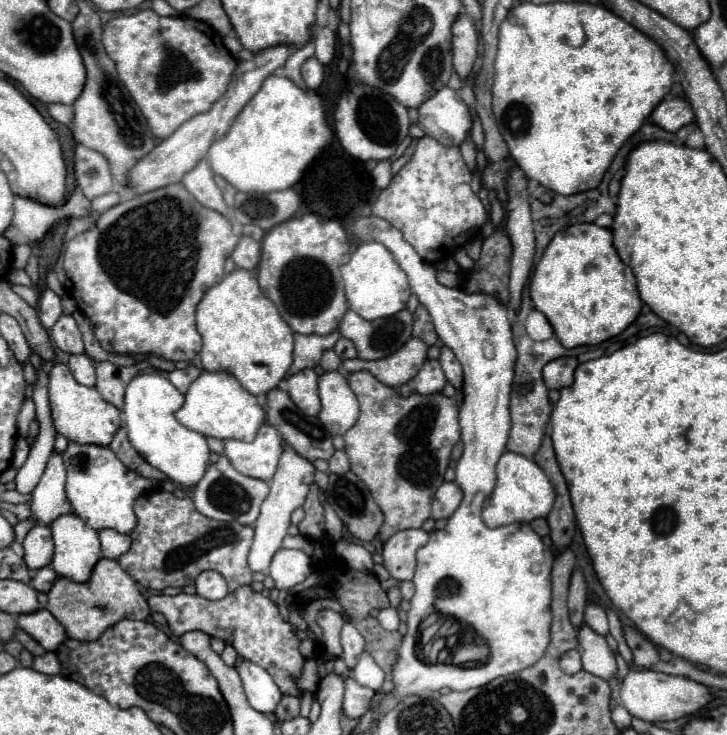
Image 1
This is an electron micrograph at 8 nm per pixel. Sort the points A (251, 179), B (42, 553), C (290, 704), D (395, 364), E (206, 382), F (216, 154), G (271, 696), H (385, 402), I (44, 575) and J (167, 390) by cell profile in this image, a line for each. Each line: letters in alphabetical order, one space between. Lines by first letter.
A F
B
C
D
E
G
H
I
J

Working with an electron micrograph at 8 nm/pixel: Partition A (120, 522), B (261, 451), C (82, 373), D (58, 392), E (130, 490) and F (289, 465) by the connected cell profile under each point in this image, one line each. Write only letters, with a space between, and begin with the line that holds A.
A E
B
C
D
F

